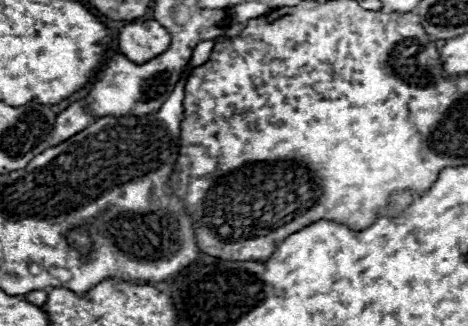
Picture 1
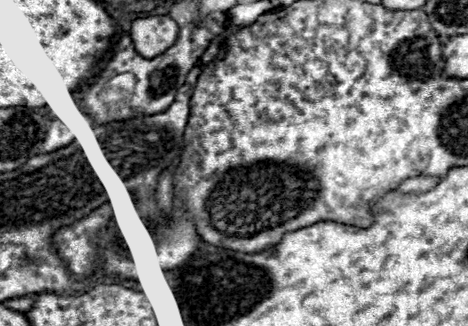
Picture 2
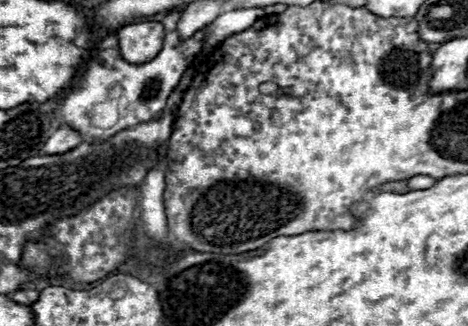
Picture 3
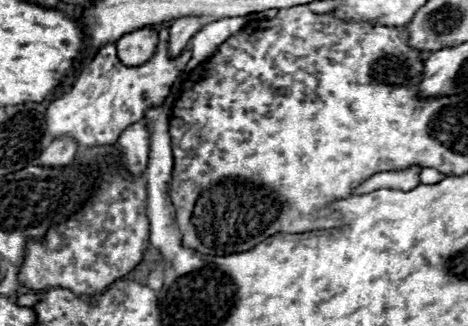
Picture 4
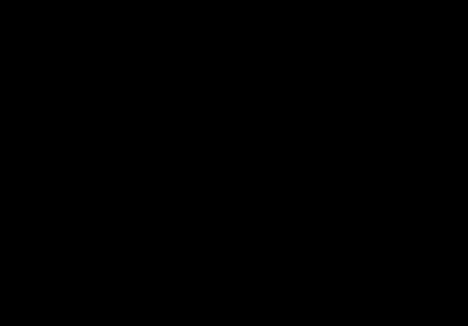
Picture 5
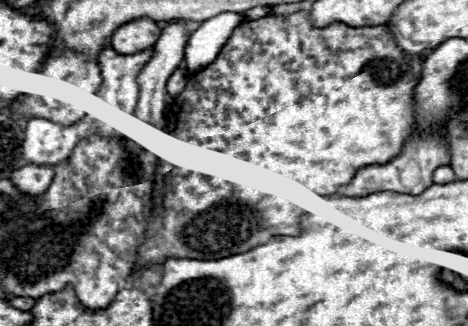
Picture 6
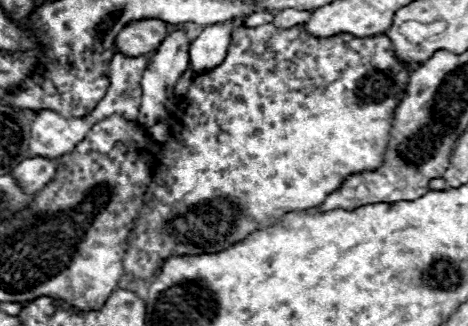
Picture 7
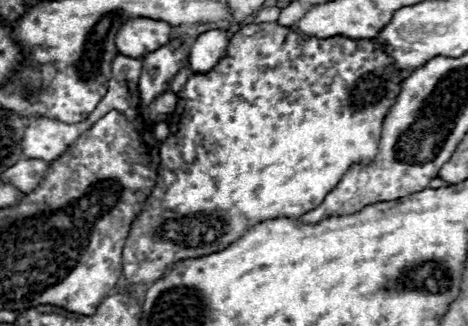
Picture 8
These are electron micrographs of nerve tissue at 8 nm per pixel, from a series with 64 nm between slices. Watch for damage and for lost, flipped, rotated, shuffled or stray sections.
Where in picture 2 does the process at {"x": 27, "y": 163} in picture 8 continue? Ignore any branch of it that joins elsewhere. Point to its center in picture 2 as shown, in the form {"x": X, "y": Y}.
{"x": 62, "y": 132}

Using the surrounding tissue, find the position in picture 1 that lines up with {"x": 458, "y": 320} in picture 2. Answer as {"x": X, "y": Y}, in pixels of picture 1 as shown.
{"x": 450, "y": 324}

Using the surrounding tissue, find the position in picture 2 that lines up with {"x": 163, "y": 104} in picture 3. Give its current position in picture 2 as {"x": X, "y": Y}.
{"x": 173, "y": 98}

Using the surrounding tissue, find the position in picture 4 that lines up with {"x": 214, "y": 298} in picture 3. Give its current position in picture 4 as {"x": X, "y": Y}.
{"x": 215, "y": 306}

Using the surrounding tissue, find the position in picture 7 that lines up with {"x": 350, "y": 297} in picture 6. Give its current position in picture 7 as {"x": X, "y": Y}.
{"x": 344, "y": 296}

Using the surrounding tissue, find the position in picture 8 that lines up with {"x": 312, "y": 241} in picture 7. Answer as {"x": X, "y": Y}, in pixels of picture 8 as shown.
{"x": 311, "y": 243}

